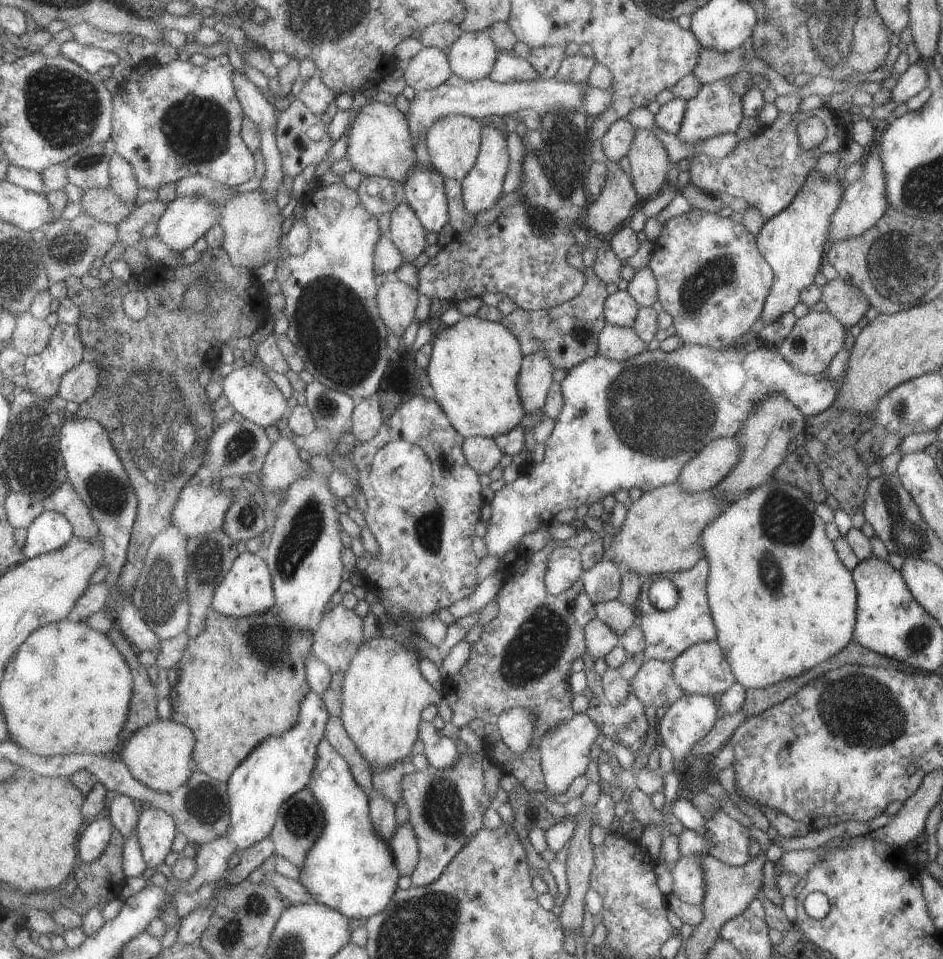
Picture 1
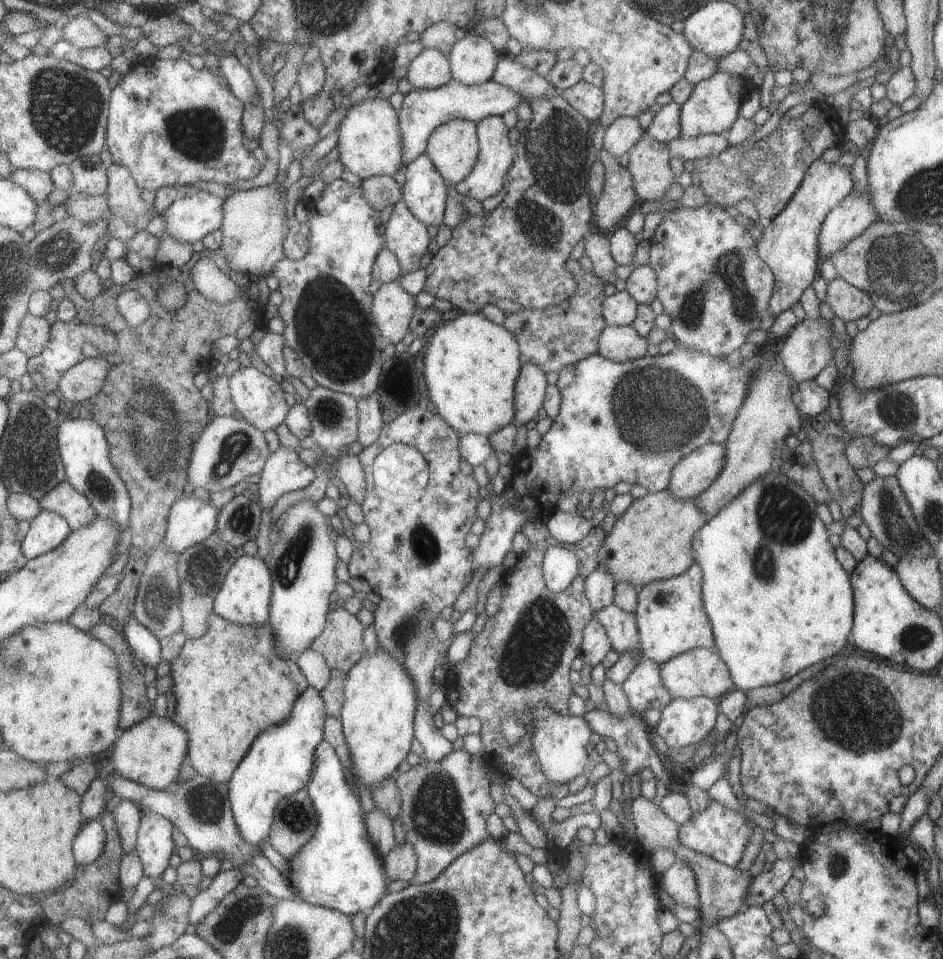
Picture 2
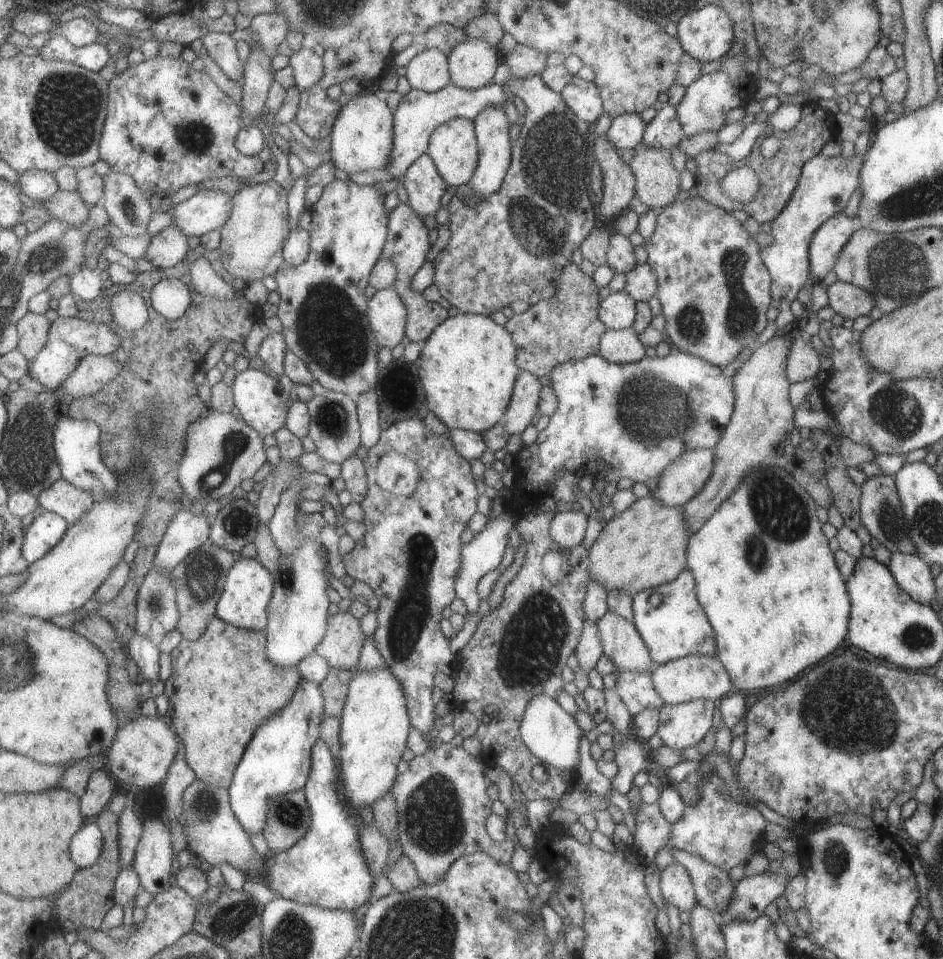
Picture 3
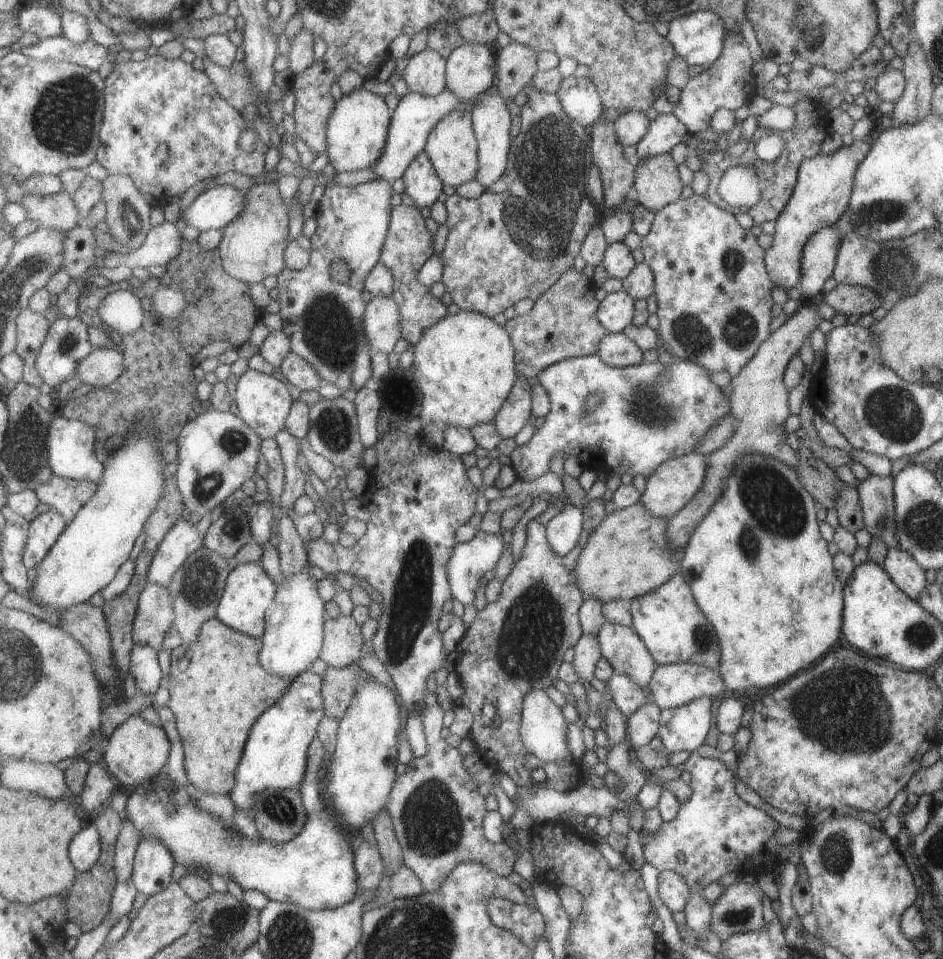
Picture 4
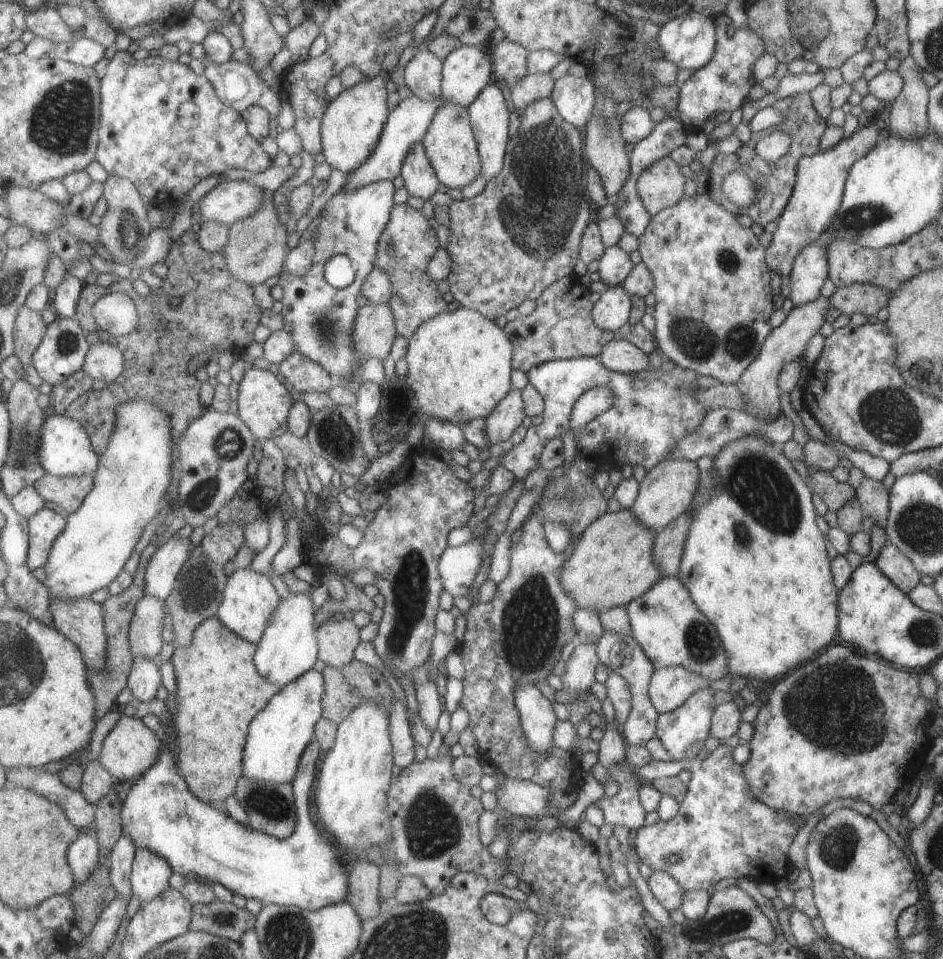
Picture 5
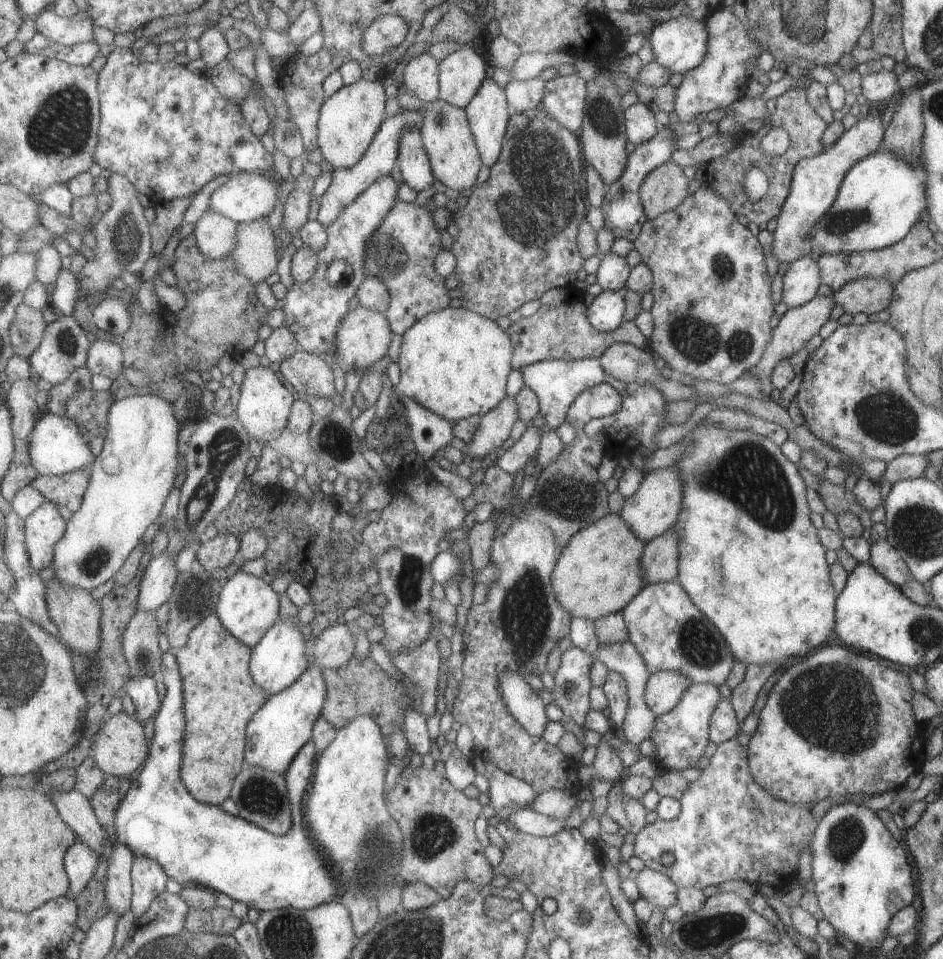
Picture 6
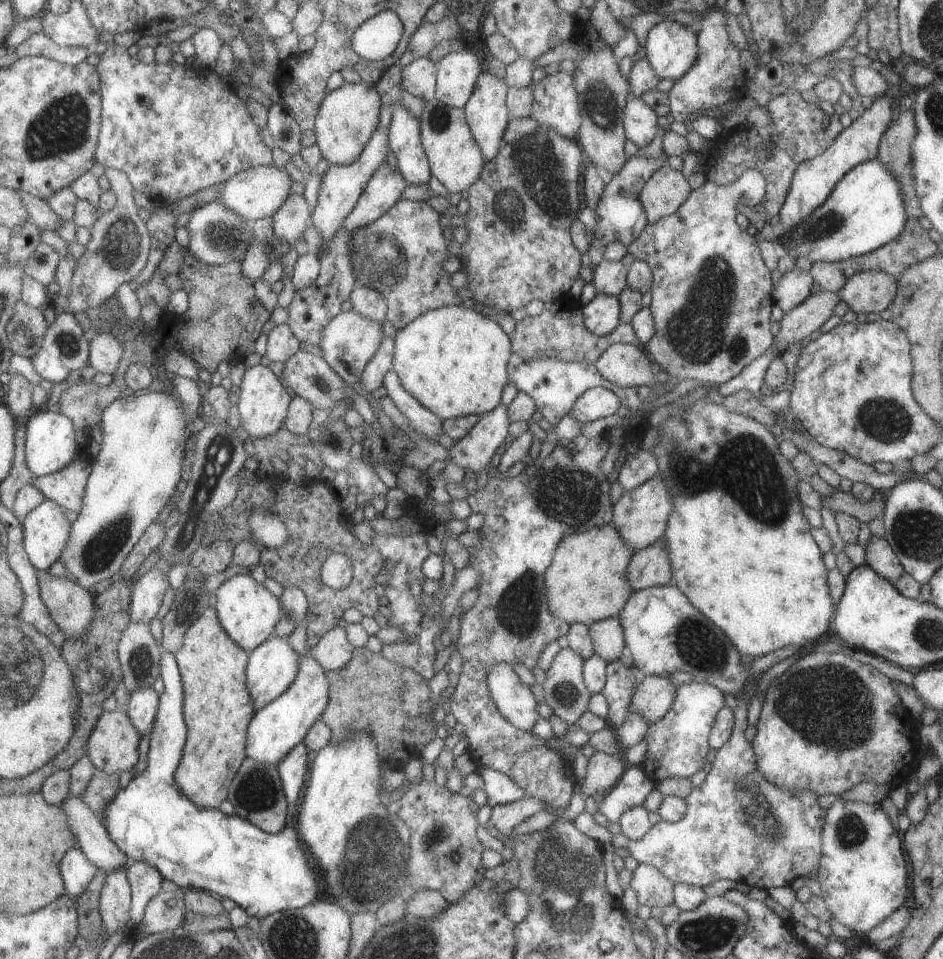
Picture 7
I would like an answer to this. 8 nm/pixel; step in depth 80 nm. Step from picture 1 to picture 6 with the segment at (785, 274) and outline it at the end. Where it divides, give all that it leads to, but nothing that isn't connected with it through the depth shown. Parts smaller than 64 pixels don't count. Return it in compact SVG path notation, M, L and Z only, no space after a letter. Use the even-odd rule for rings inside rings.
M872 105L867 115L858 118L848 130L823 152L811 158L802 158L797 161L792 172L790 189L783 201L781 210L777 217L776 229L773 233L772 253L778 263L791 263L794 260L807 257L811 250L808 232L811 225L831 206L836 197L838 186L844 174L862 158L875 154L881 150L882 134L881 114L883 105Z

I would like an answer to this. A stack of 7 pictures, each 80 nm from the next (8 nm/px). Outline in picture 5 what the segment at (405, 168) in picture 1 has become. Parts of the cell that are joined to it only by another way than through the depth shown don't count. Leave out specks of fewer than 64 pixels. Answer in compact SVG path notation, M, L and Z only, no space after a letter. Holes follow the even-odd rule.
M383 71L377 78L363 78L330 100L322 120L322 153L331 167L350 174L374 153L392 111L387 93L389 76L390 72Z

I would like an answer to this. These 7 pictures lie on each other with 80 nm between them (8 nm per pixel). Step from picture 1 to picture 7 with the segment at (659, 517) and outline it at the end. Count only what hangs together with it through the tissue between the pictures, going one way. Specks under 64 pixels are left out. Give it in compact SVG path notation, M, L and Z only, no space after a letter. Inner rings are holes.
M610 522L598 528L594 527L562 538L559 544L555 545L552 565L546 570L545 593L551 612L569 626L574 623L589 626L597 621L617 617L632 592L624 577L626 564L632 558L632 554L633 551L621 540L618 531L610 525Z

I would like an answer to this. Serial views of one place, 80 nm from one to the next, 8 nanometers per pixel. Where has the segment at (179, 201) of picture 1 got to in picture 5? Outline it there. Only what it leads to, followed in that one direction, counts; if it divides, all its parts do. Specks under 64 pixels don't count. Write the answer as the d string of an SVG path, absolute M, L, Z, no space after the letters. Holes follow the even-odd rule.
M247 180L226 181L213 187L196 206L201 223L217 221L223 224L239 222L259 212L266 190Z

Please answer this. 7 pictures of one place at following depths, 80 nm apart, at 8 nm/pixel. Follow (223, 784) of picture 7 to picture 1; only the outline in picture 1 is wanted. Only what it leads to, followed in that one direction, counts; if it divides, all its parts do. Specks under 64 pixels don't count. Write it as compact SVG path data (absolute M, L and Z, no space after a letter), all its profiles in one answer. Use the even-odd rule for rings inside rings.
M211 607L206 623L205 632L191 637L181 658L176 661L178 683L171 687L168 698L173 712L171 719L194 730L197 739L194 758L198 770L227 784L235 769L261 741L290 731L297 725L302 702L312 690L304 656L312 650L314 634L285 627L272 610L264 615L236 619Z

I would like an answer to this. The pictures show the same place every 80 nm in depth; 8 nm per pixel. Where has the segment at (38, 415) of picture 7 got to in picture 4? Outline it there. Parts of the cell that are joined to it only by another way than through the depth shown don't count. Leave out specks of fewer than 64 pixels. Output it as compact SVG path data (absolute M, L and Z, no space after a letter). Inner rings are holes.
M55 410L51 430L49 430L49 464L54 475L58 475L77 482L95 482L99 484L106 473L104 462L98 458L95 442L98 432L93 425L86 424L78 419L69 419Z

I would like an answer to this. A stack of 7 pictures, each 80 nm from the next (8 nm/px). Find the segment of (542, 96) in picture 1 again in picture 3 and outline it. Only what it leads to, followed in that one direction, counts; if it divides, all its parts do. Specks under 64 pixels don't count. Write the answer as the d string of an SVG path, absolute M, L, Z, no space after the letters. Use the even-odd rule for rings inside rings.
M492 83L479 90L464 90L451 84L438 92L426 92L411 89L404 96L399 109L395 111L395 146L393 146L393 162L387 166L387 171L394 178L401 178L407 174L423 154L429 152L430 139L435 130L455 118L467 118L475 121L479 114L487 108L505 108L509 102L507 90L499 84Z

